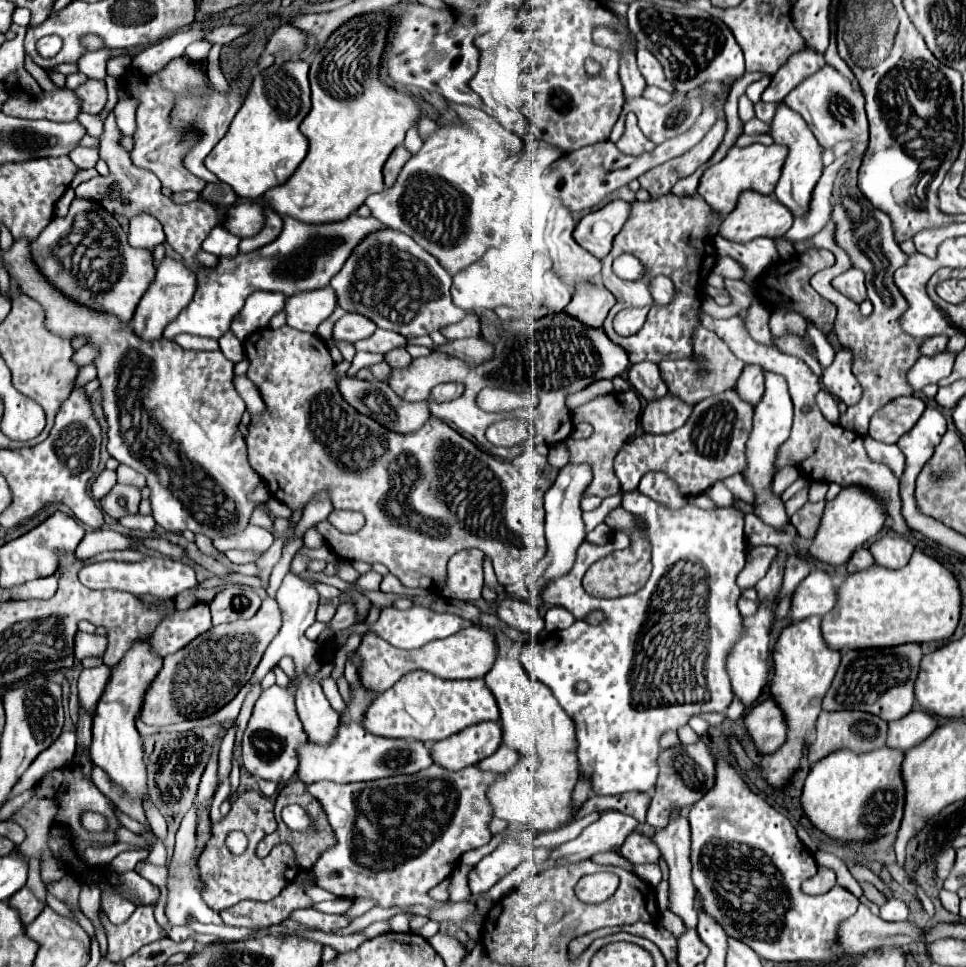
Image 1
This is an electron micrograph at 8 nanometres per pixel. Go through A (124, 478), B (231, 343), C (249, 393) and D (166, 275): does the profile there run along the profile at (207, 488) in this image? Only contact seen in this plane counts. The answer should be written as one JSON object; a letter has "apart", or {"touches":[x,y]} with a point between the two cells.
{"A":{"touches":[135,470]},"B":{"touches":[225,356]},"C":{"touches":[238,393]},"D":{"touches":[143,338]}}

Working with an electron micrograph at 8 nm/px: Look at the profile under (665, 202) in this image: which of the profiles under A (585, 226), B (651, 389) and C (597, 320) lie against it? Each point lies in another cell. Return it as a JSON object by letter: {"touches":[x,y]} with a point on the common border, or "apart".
{"A":{"touches":[620,231]},"B":{"touches":[644,361]},"C":{"touches":[609,293]}}

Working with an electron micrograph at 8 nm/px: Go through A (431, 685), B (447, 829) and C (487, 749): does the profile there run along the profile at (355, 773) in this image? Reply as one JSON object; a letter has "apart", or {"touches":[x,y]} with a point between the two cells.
{"A":{"touches":[392,737]},"B":{"touches":[372,779]},"C":{"touches":[431,754]}}

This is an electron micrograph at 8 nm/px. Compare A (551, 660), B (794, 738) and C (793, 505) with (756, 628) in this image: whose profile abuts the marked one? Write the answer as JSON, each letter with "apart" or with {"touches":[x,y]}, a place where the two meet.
{"A":{"touches":[728,655]},"B":{"touches":[770,675]},"C":"apart"}

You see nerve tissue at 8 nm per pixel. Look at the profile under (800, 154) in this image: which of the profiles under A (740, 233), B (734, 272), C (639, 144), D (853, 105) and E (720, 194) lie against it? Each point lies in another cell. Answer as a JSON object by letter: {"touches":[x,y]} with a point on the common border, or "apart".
{"A":{"touches":[784,205]},"B":"apart","C":"apart","D":{"touches":[808,128]},"E":{"touches":[782,165]}}

